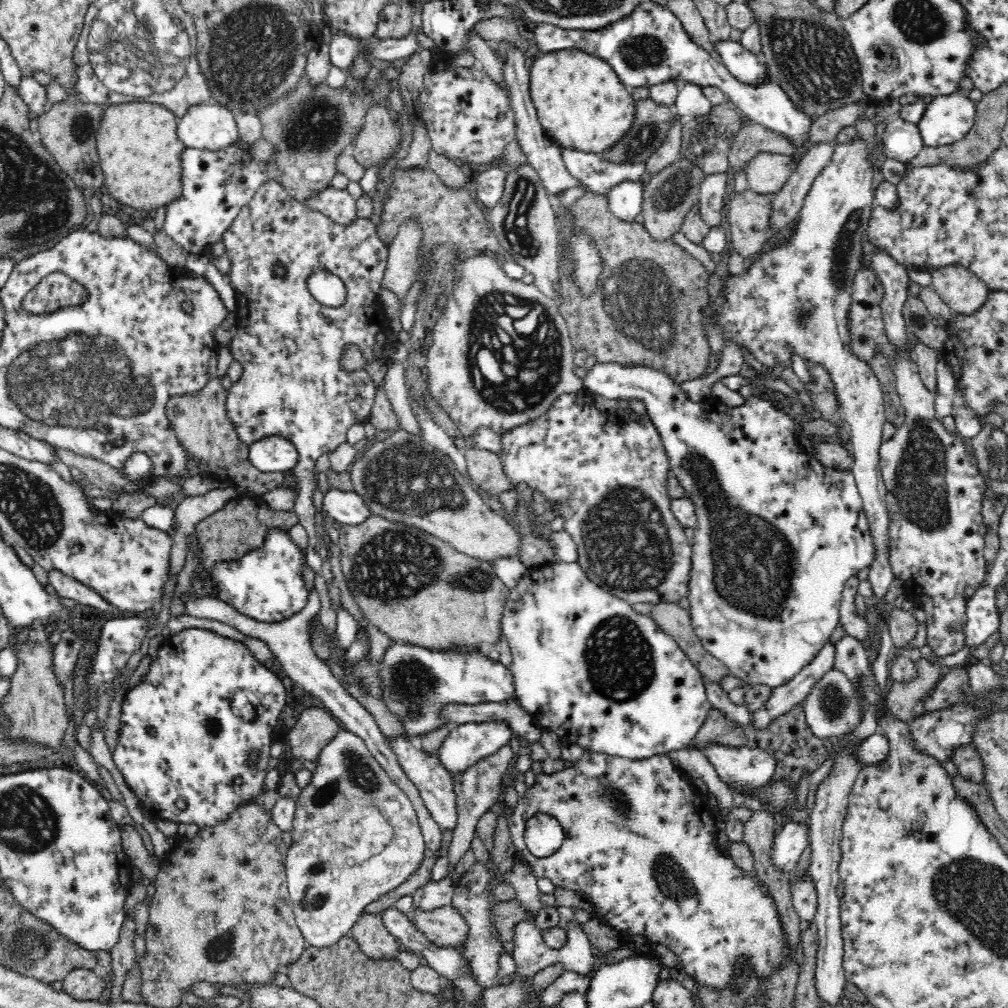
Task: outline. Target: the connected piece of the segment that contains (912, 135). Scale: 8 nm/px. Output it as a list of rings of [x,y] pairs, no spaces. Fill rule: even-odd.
[[[901,118],[886,122],[883,144],[887,158],[894,158],[894,160],[905,164],[925,147],[917,125],[904,122]]]

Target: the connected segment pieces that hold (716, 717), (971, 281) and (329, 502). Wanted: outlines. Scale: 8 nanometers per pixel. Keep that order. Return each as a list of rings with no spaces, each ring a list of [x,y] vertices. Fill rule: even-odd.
[[[712,707],[701,730],[698,732],[694,748],[706,749],[711,744],[730,747],[746,747],[748,743],[745,728],[722,710]]]
[[[961,265],[926,268],[926,272],[932,278],[929,286],[953,313],[974,314],[984,306],[991,291],[988,285]]]
[[[331,488],[324,494],[322,509],[328,513],[329,521],[348,526],[360,526],[372,516],[362,497],[353,490],[342,492]]]

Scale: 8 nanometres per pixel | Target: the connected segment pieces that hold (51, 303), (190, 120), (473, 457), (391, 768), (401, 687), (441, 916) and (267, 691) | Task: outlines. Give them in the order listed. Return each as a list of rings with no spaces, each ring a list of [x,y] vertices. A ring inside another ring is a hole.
[[[55,273],[34,286],[23,306],[30,314],[49,314],[64,308],[83,307],[89,297],[84,285],[66,274]]]
[[[218,102],[190,106],[184,118],[177,120],[177,133],[185,148],[212,151],[226,149],[239,139],[238,123],[234,116],[232,109]]]
[[[465,448],[469,478],[489,493],[509,491],[513,484],[505,477],[498,453],[479,453],[476,448]]]
[[[312,590],[306,606],[300,612],[277,623],[258,621],[246,615],[239,614],[236,609],[233,609],[228,603],[220,600],[220,598],[204,598],[204,600],[200,598],[200,600],[193,600],[193,598],[187,598],[184,594],[182,599],[186,606],[186,612],[192,616],[219,620],[220,622],[234,626],[234,628],[241,630],[245,634],[249,634],[250,638],[258,637],[258,639],[266,639],[266,642],[268,642],[268,645],[272,649],[272,653],[274,653],[274,656],[282,664],[282,670],[285,674],[292,678],[294,682],[296,681],[298,684],[301,684],[314,698],[318,698],[324,704],[325,709],[341,725],[346,727],[346,730],[362,738],[370,753],[382,765],[382,768],[388,774],[392,783],[400,787],[404,794],[412,801],[413,807],[417,812],[417,819],[419,820],[419,827],[424,837],[424,843],[426,844],[425,848],[434,853],[440,853],[443,850],[441,826],[431,817],[431,814],[425,807],[424,801],[418,793],[418,789],[412,785],[412,782],[408,781],[408,777],[404,775],[404,772],[399,767],[396,757],[394,757],[394,754],[392,754],[392,751],[386,745],[386,738],[378,727],[378,724],[376,724],[376,720],[352,695],[344,690],[344,687],[330,673],[330,669],[312,650],[312,645],[310,645],[311,637],[307,631],[307,624],[313,617],[320,614],[320,598],[315,590]]]
[[[392,640],[391,649],[380,661],[380,665],[382,665],[380,677],[382,677],[382,687],[384,687],[384,698],[382,700],[386,702],[396,716],[400,717],[406,728],[406,736],[414,742],[418,742],[422,734],[446,726],[438,716],[440,707],[444,703],[467,705],[491,702],[504,703],[515,692],[513,674],[510,669],[504,667],[500,662],[493,663],[480,652],[476,652],[476,654],[450,652],[450,654],[447,654],[445,649],[426,650],[421,646],[410,646],[405,642]]]
[[[442,906],[430,912],[413,910],[410,918],[413,920],[414,926],[436,946],[460,950],[468,940],[468,921],[457,908]]]
[[[187,628],[178,634],[170,635],[161,642],[156,656],[151,657],[148,672],[140,682],[134,687],[127,689],[125,700],[122,706],[122,722],[120,724],[118,744],[112,750],[112,758],[118,770],[124,775],[124,781],[140,800],[143,810],[160,820],[168,820],[178,824],[196,824],[199,829],[204,830],[206,826],[217,826],[220,822],[226,822],[238,808],[252,803],[258,796],[266,794],[266,777],[268,776],[268,766],[272,760],[272,734],[275,733],[275,726],[278,725],[280,714],[286,706],[286,689],[282,683],[282,677],[264,666],[252,651],[244,645],[244,642],[224,637],[212,630],[205,628]],[[258,750],[261,760],[258,766],[246,766],[248,752]],[[178,798],[184,798],[187,802],[185,811],[178,811],[174,805]]]

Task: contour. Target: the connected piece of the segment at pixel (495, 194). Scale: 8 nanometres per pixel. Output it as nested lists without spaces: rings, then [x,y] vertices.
[[[502,166],[483,170],[474,176],[474,191],[476,200],[483,202],[489,209],[494,208],[504,194],[507,170]]]

